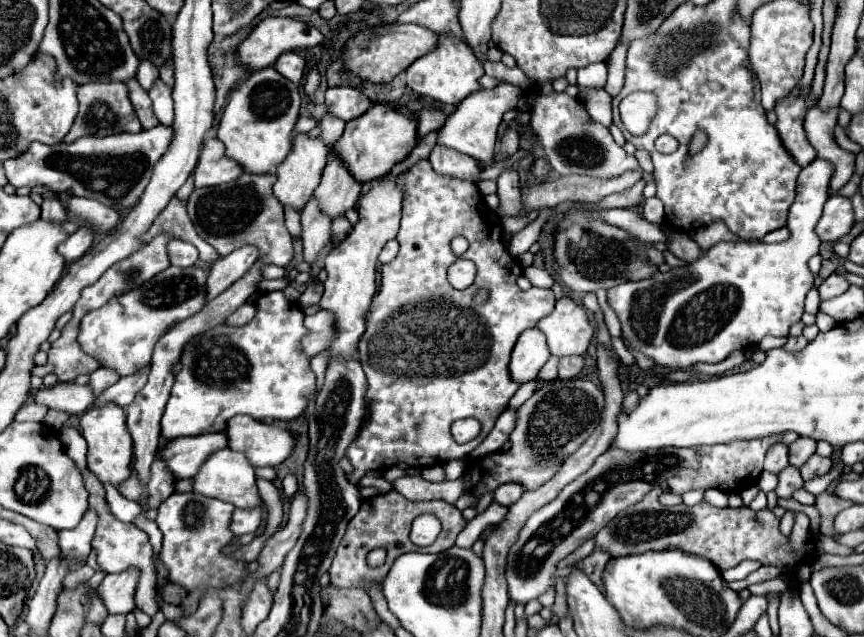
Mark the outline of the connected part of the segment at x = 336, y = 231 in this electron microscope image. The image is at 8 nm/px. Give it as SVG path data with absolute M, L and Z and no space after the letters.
M345 216L337 217L332 221L331 234L332 236L339 236L347 233L349 228L351 228L351 224Z

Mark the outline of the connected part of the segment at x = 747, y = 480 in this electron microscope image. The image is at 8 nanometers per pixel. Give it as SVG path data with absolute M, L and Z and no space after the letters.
M781 433L781 435L773 435L773 437L763 437L757 441L733 441L729 445L703 445L697 447L699 453L699 463L701 467L697 471L685 471L685 475L681 477L671 477L669 489L677 495L683 495L689 489L721 489L725 493L741 493L747 487L753 487L759 481L759 475L763 473L763 457L767 453L767 449L775 443L793 443L799 435L797 433Z

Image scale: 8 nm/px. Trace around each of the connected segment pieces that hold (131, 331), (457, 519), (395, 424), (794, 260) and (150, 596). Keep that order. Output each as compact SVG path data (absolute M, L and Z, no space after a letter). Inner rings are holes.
M169 267L157 277L147 281L141 289L113 297L101 309L89 311L81 321L79 343L83 351L103 367L119 371L119 375L133 375L139 367L151 361L155 343L171 325L197 313L207 303L207 277L209 269L203 267Z
M389 491L389 493L383 493L383 495L371 497L371 499L363 499L359 513L349 521L347 531L345 531L345 535L341 539L341 545L339 545L339 549L335 553L335 559L333 559L331 567L329 567L331 585L337 587L337 589L357 587L357 589L365 589L365 591L369 591L373 583L383 585L383 579L387 577L393 561L399 555L411 553L411 551L417 551L417 553L441 553L441 551L445 551L445 549L455 545L455 537L463 531L465 525L467 525L467 521L463 519L461 511L455 505L445 503L445 501L437 501L437 499L409 501L407 497L403 497L397 491ZM423 513L435 515L441 521L441 527L443 527L439 537L435 539L435 543L431 547L417 547L409 539L409 531L411 531L413 519L423 515ZM397 545L401 545L401 547L397 547ZM375 547L385 547L387 549L387 561L385 561L385 565L381 565L377 569L371 569L365 563L365 557Z
M421 159L403 173L401 183L405 185L403 217L397 233L401 249L397 257L381 269L381 291L375 295L367 311L367 329L357 351L369 387L365 393L367 419L363 419L357 439L345 453L353 465L353 473L347 473L347 479L353 485L357 485L367 471L387 471L401 461L409 467L429 467L449 459L467 459L493 429L497 417L509 407L509 399L519 389L519 383L513 381L509 373L511 349L517 335L523 329L536 327L555 305L551 289L519 289L517 277L521 275L521 265L507 253L507 247L501 241L501 219L485 205L483 195L473 181L435 173L429 161ZM457 235L463 235L469 241L469 249L461 256L453 255L449 245ZM461 257L477 265L477 277L465 291L455 291L449 285L447 269ZM481 287L489 289L491 295L485 305L475 305L473 293ZM465 417L477 419L481 423L481 433L473 441L459 445L449 433L449 427L453 421Z
M815 159L801 169L797 177L797 199L789 209L789 239L775 245L767 245L763 241L717 243L703 251L701 261L687 263L685 267L671 269L669 273L659 271L645 281L627 281L609 289L607 299L621 321L627 343L651 357L657 365L679 369L695 363L719 363L737 349L755 347L767 335L787 337L789 327L801 319L803 299L813 287L813 275L807 269L807 261L819 251L821 239L815 233L815 225L829 197L831 175L833 165L823 159Z
M87 469L81 471L83 475L83 483L89 491L89 507L97 513L99 521L97 521L97 531L95 531L95 537L93 537L93 543L91 547L95 549L97 553L97 563L99 567L105 571L105 573L121 573L129 567L137 567L141 571L141 579L139 579L139 585L137 585L137 593L135 593L135 605L145 611L149 617L155 617L155 613L159 611L157 607L157 601L155 601L155 595L157 595L157 589L155 589L155 581L157 581L157 575L155 575L155 567L153 567L153 551L151 551L151 545L149 545L149 537L147 533L143 533L141 529L137 529L133 523L123 523L119 519L115 519L115 515L111 513L111 509L107 507L107 501L105 501L105 487L101 481L97 481L97 477L93 473L89 473Z

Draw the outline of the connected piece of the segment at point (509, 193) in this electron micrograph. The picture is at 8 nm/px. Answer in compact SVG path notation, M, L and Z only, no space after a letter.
M505 167L497 179L497 195L501 199L503 217L519 215L517 213L517 197L519 197L519 175L513 167Z

